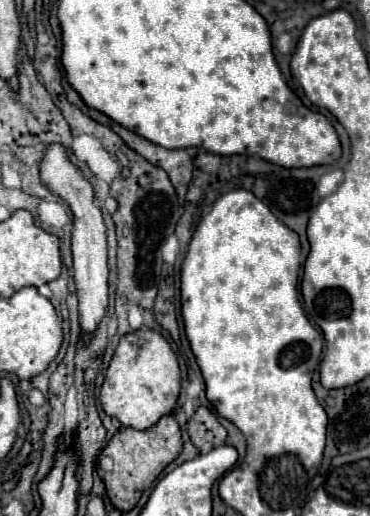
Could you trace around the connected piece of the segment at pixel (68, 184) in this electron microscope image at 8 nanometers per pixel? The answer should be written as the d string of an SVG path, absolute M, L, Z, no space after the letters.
M49 144L45 148L43 160L39 164L41 182L59 198L63 198L71 212L73 212L73 232L71 232L71 248L73 248L73 268L75 268L75 288L79 298L79 324L83 342L89 344L91 336L95 334L101 318L107 312L109 292L107 292L107 238L105 238L105 224L101 216L101 208L95 204L93 186L89 180L79 172L75 164L71 164L65 146Z

